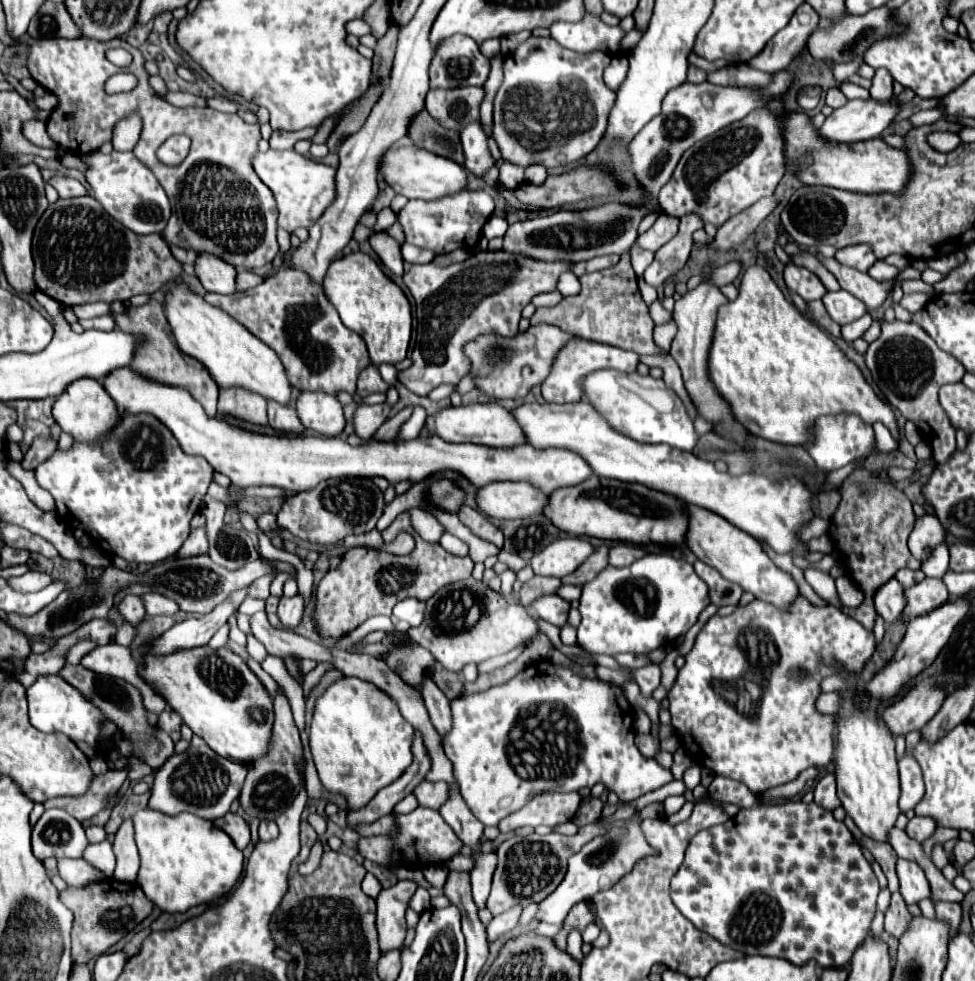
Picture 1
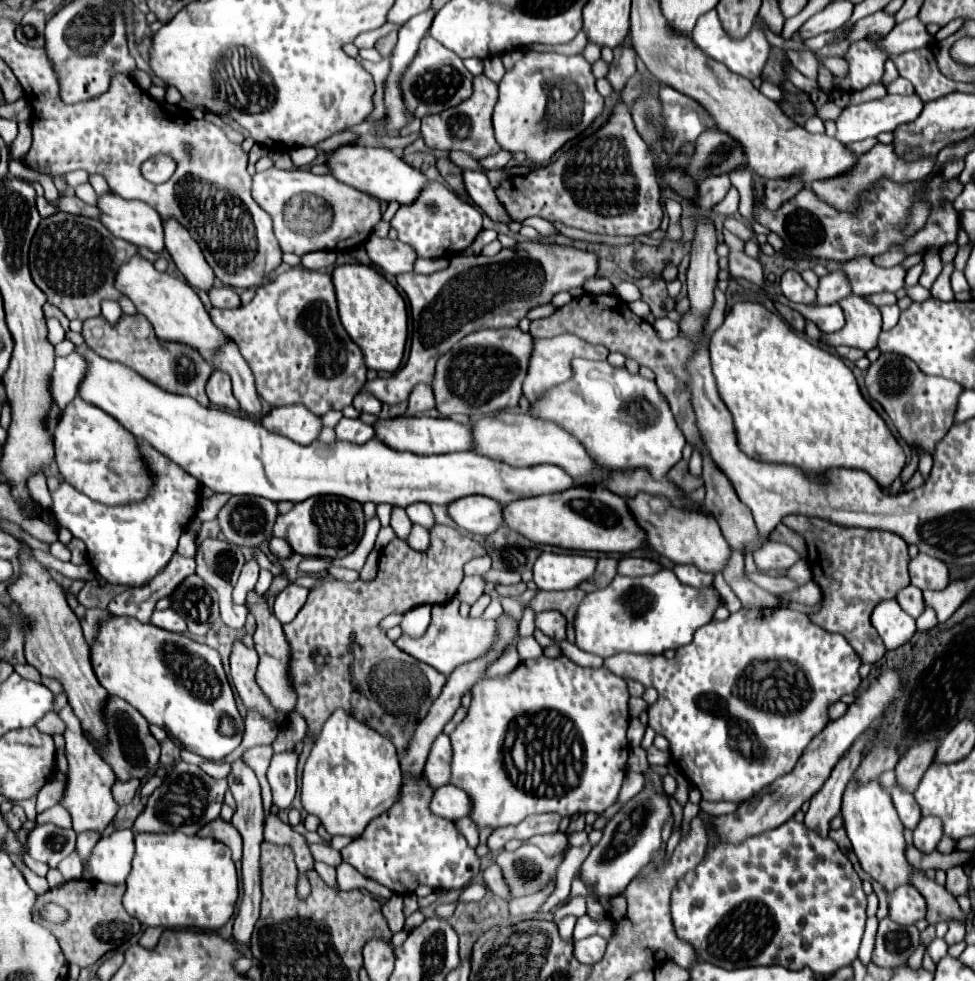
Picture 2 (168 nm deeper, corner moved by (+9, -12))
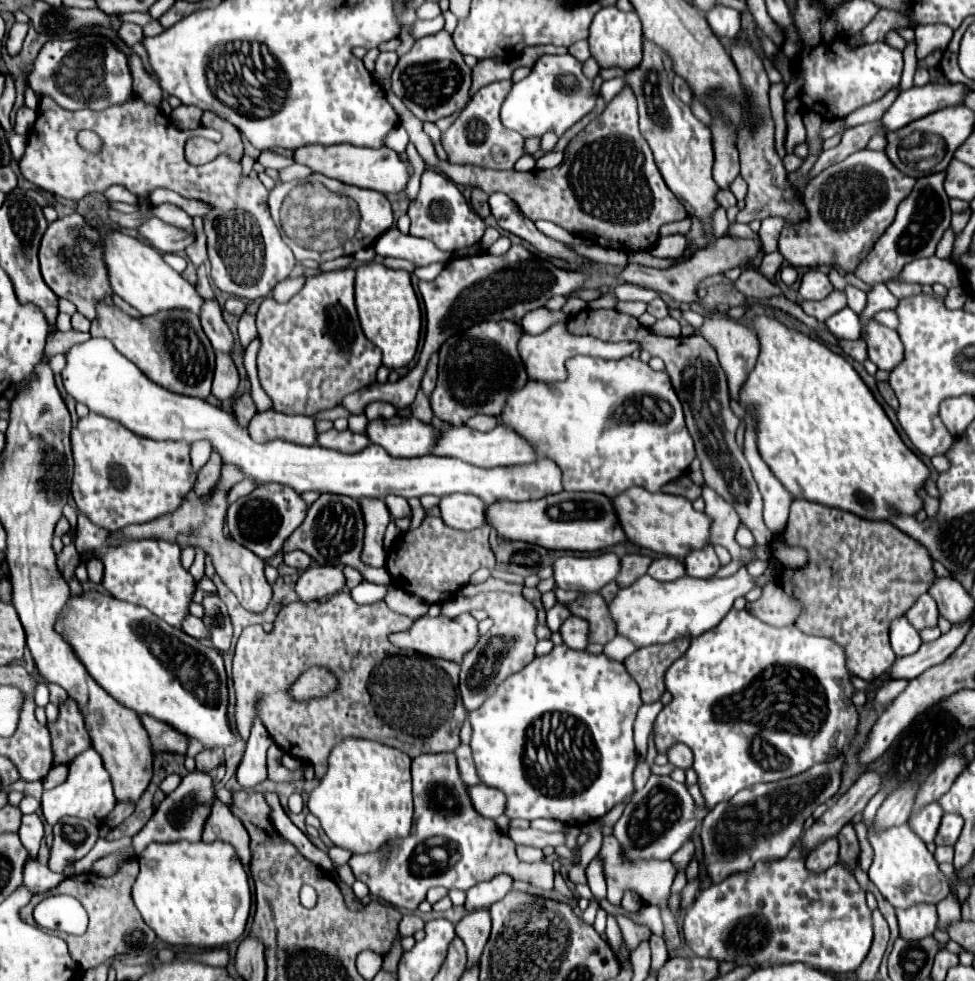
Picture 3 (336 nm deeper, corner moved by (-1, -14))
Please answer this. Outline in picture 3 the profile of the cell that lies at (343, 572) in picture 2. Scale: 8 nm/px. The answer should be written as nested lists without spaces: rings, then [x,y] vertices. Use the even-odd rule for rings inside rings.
[[[364,580],[356,588],[352,588],[350,594],[352,594],[354,602],[358,602],[358,604],[372,604],[386,596],[386,586],[376,586],[376,584]]]

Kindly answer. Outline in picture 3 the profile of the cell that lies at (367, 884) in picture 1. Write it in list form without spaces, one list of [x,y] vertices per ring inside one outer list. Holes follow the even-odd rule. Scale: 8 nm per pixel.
[[[408,914],[408,916],[404,916],[402,922],[400,922],[400,934],[402,934],[402,936],[412,936],[412,934],[415,934],[416,930],[420,930],[420,928],[424,928],[424,920],[422,920],[420,916]]]

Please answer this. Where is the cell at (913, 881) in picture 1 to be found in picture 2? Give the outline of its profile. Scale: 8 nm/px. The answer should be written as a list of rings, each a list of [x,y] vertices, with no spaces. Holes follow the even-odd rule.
[[[900,886],[890,898],[890,918],[902,926],[916,924],[926,916],[926,902],[914,886]]]

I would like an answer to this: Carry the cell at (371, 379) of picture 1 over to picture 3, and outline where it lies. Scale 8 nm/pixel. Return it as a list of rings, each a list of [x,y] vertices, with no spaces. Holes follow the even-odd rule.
[[[372,402],[366,406],[364,414],[370,418],[370,420],[376,420],[376,418],[392,418],[396,414],[396,408],[388,402]]]

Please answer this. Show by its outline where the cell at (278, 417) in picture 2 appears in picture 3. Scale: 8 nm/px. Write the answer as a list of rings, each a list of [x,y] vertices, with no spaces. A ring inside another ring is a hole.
[[[276,410],[256,412],[248,424],[250,436],[254,440],[290,440],[294,444],[314,444],[316,442],[316,420],[304,414],[284,414]]]

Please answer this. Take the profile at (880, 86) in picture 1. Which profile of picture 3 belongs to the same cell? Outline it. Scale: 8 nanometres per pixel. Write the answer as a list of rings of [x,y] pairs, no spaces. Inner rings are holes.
[[[934,24],[934,26],[916,26],[914,34],[916,34],[917,45],[916,58],[921,60],[932,53],[934,48],[946,48],[952,30],[942,24]]]

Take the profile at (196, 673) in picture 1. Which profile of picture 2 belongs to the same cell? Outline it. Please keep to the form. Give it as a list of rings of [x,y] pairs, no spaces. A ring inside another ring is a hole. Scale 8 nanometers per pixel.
[[[110,616],[98,628],[98,636],[90,646],[90,658],[98,682],[108,690],[110,696],[124,698],[150,724],[156,724],[160,728],[164,726],[166,732],[176,742],[180,742],[182,748],[210,760],[220,760],[240,744],[244,720],[236,708],[232,688],[220,662],[220,654],[214,648],[194,642],[184,634],[168,632],[152,624],[142,624],[136,618]]]

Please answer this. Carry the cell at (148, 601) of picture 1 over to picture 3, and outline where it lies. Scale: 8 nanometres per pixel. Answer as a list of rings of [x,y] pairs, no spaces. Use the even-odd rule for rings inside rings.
[[[188,614],[184,620],[182,620],[182,630],[186,632],[186,634],[190,634],[192,638],[208,638],[206,636],[206,626],[202,624],[202,620],[200,618],[196,618],[196,616],[192,616],[192,614]]]

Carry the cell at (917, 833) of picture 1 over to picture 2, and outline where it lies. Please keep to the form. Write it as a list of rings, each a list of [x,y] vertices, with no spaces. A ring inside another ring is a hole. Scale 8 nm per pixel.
[[[922,818],[918,828],[914,830],[914,846],[920,852],[932,852],[936,850],[936,844],[944,836],[940,818]]]

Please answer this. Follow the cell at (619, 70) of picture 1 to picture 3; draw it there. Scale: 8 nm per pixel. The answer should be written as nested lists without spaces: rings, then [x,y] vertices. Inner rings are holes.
[[[622,78],[606,80],[606,82],[600,86],[600,96],[602,96],[606,102],[610,102],[622,88],[624,88],[624,80],[622,80]]]

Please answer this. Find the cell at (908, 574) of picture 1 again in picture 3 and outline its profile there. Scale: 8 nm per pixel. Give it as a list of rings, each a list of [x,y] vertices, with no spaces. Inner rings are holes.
[[[922,594],[914,606],[906,612],[906,618],[918,628],[926,628],[930,624],[936,624],[936,618],[938,618],[938,608],[934,604],[934,598],[930,594]]]

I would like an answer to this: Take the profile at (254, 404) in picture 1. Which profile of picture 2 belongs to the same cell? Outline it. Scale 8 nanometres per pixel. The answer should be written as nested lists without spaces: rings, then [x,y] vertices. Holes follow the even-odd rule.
[[[220,370],[212,372],[212,376],[208,378],[206,394],[208,394],[212,406],[226,408],[226,410],[232,410],[232,412],[236,412],[238,406],[240,406],[238,400],[234,398],[234,394],[232,394],[232,382],[230,382],[226,372],[220,372]]]

